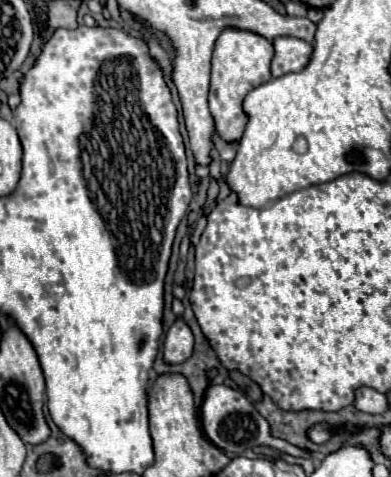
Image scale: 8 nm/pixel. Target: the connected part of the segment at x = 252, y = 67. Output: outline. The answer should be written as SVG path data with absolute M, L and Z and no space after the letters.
M226 29L216 41L214 59L212 59L212 85L210 85L210 111L214 117L214 125L218 137L226 143L234 143L242 137L246 115L242 111L242 99L254 87L266 83L270 79L270 61L272 61L272 43L262 35L252 31Z

